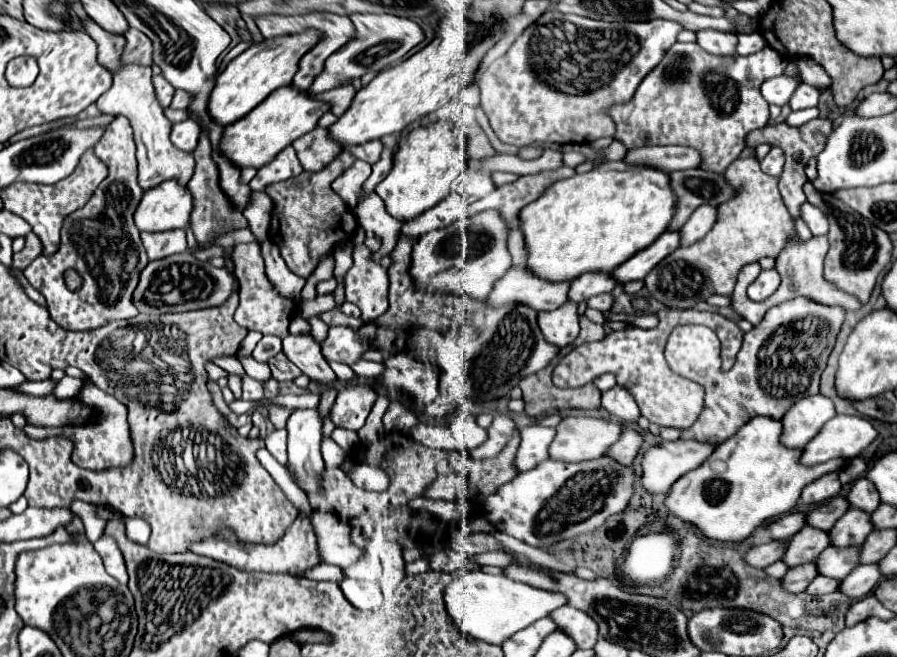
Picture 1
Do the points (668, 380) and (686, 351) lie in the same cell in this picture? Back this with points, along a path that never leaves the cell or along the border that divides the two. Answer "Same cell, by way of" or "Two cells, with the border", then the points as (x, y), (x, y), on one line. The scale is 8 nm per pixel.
Two cells, with the border (691, 381), (690, 379), (686, 379), (685, 377), (678, 375), (675, 371), (672, 371), (672, 368), (668, 365), (668, 362), (665, 358), (665, 349)

